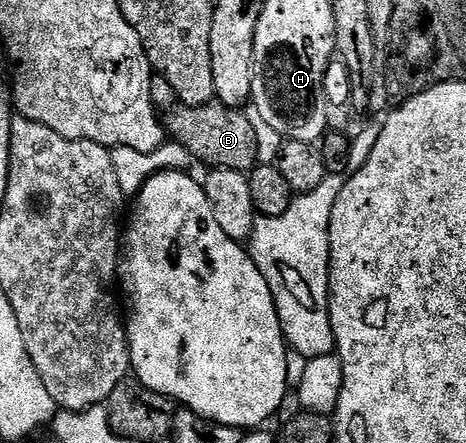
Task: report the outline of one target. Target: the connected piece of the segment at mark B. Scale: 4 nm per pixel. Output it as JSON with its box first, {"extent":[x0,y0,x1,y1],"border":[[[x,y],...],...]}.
{"extent":[151,75,259,173],"border":[[[154,75],[151,82],[151,102],[158,113],[163,114],[166,133],[176,143],[182,144],[194,161],[202,160],[210,169],[226,168],[250,173],[259,163],[259,138],[255,138],[255,126],[240,108],[228,108],[220,102],[203,106],[187,106],[178,100],[171,82]]]}

